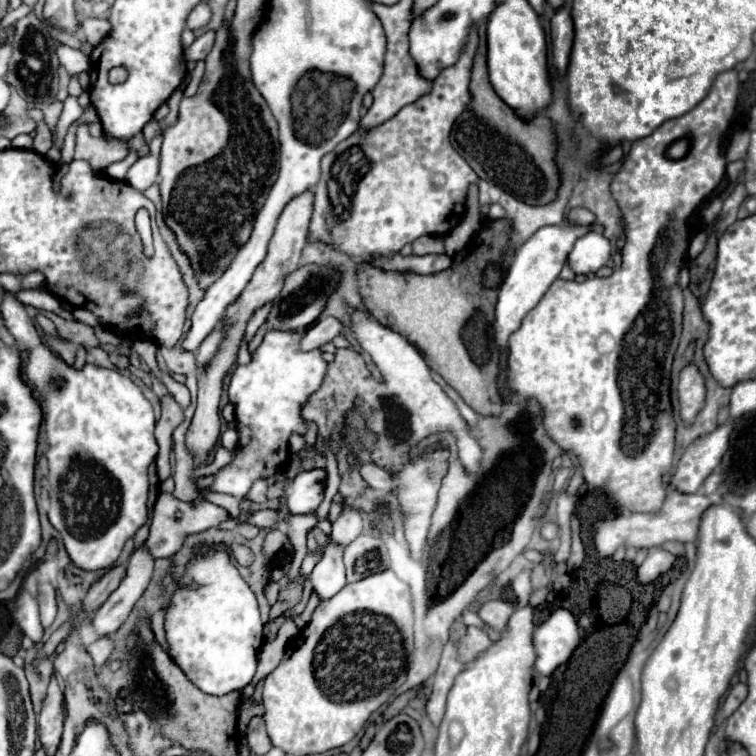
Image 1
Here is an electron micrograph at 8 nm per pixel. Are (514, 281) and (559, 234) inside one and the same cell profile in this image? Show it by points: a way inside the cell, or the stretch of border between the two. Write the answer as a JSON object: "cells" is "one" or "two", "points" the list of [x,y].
{"cells":"one","points":[[519,269]]}

